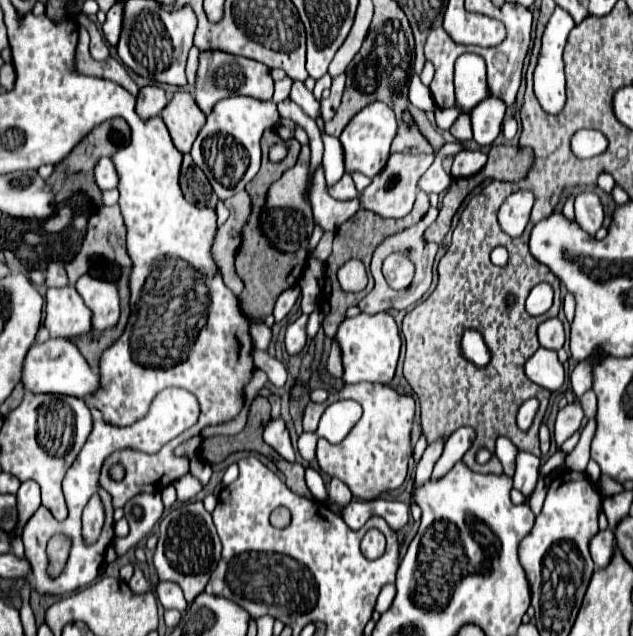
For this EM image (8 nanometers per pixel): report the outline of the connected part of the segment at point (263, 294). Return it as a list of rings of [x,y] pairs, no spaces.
[[[249,215],[249,221],[247,225],[243,227],[243,233],[241,233],[241,247],[235,255],[235,267],[237,267],[237,273],[245,285],[243,293],[239,295],[239,305],[241,309],[251,315],[251,317],[263,317],[263,315],[271,315],[273,313],[273,305],[275,305],[275,299],[289,287],[297,285],[301,275],[303,275],[303,265],[305,265],[305,259],[307,259],[307,251],[301,249],[297,253],[279,253],[275,251],[269,241],[261,235],[261,229],[257,225],[257,215]]]

